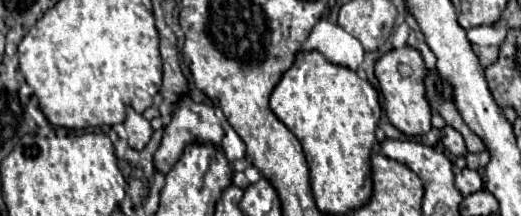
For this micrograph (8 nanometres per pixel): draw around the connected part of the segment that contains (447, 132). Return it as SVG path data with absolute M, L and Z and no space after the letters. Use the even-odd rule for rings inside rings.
M445 125L441 129L441 143L445 145L447 151L451 151L453 155L467 155L467 149L465 149L465 143L463 143L463 137L459 131L455 131L453 127Z

